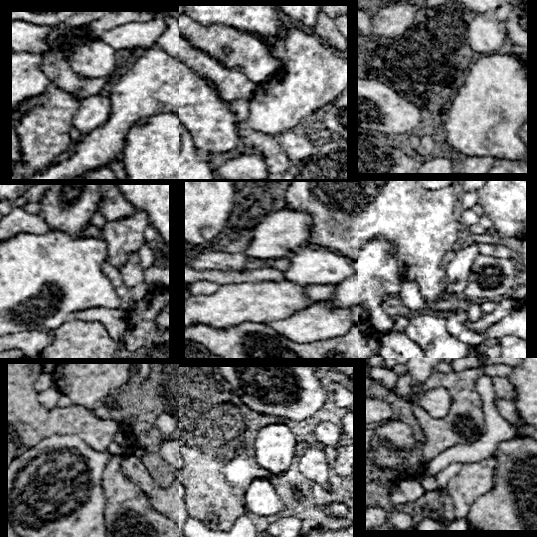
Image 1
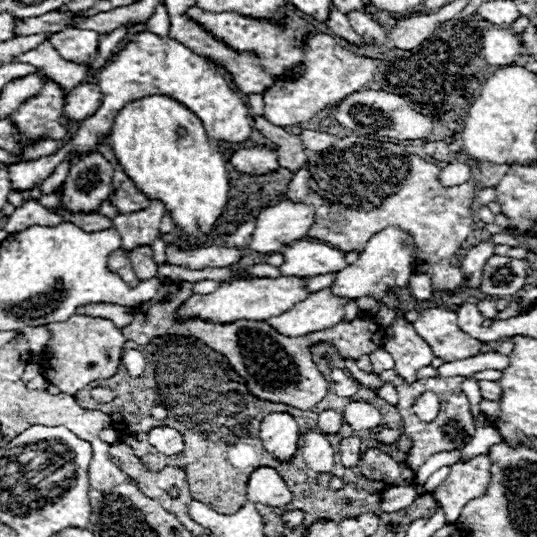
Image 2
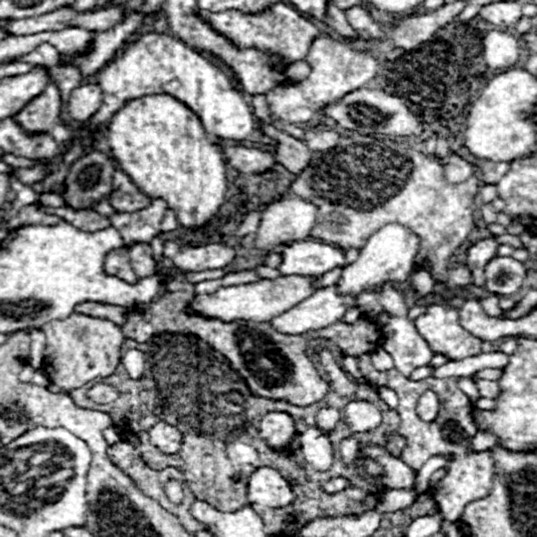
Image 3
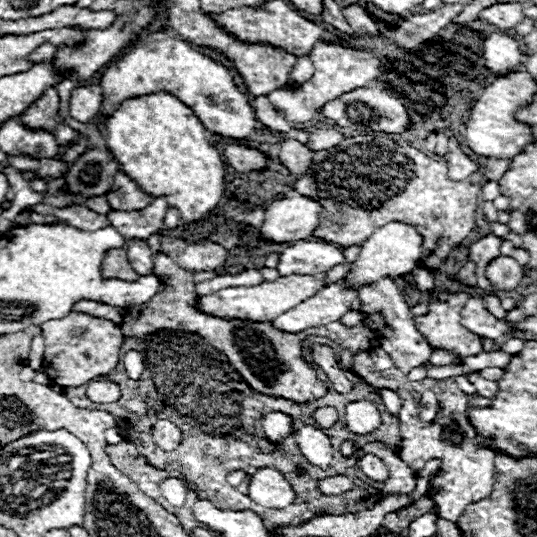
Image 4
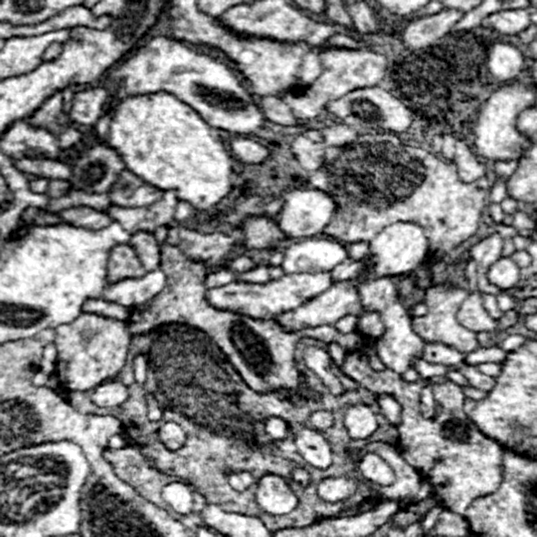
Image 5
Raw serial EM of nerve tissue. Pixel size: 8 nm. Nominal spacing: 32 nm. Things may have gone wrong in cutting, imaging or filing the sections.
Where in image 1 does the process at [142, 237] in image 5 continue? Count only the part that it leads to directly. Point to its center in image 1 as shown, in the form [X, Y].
[133, 274]

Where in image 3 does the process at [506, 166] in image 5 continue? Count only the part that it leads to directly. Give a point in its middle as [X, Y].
[493, 171]

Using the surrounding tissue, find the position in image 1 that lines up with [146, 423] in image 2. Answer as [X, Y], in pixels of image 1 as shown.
[155, 434]

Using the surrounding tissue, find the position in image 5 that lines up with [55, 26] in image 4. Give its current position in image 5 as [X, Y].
[61, 29]

